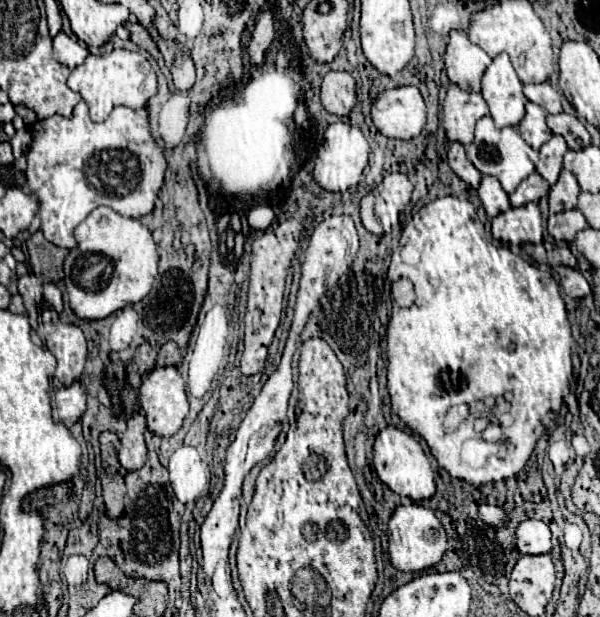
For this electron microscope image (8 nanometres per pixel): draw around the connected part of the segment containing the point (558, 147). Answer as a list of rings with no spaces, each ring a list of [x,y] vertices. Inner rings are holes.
[[[553,134],[551,140],[547,140],[541,148],[539,148],[539,162],[537,162],[537,172],[549,182],[555,184],[557,176],[561,172],[561,164],[563,164],[563,154],[567,150],[567,144],[563,140],[563,136]]]

